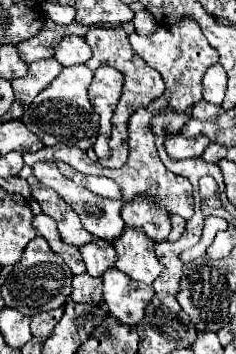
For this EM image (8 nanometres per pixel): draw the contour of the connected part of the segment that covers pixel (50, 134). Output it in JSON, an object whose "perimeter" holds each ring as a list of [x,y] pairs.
{"perimeter":[[[73,65],[63,69],[61,75],[53,79],[51,85],[33,99],[33,103],[25,109],[21,121],[47,147],[53,147],[57,143],[73,143],[83,151],[91,149],[95,145],[97,131],[99,131],[99,115],[93,111],[87,97],[91,79],[93,79],[93,71],[87,65]]]}

